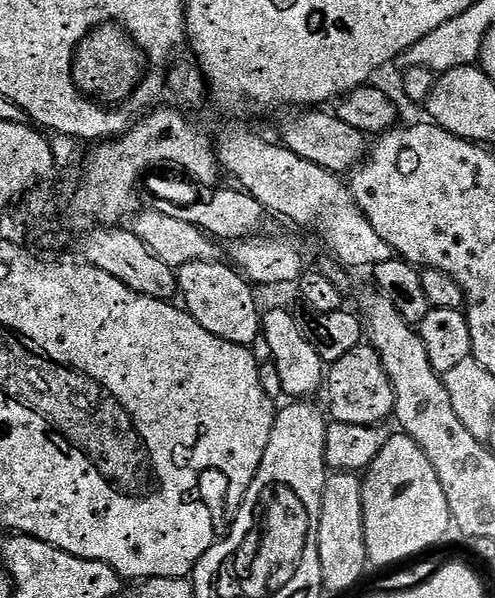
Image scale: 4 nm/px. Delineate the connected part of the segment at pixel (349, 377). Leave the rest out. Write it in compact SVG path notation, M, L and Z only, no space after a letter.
M368 343L354 347L354 351L346 351L342 359L331 362L326 373L326 393L327 389L327 408L330 410L332 421L355 425L380 425L387 417L389 420L393 416L396 408L394 391L382 367L382 359Z

